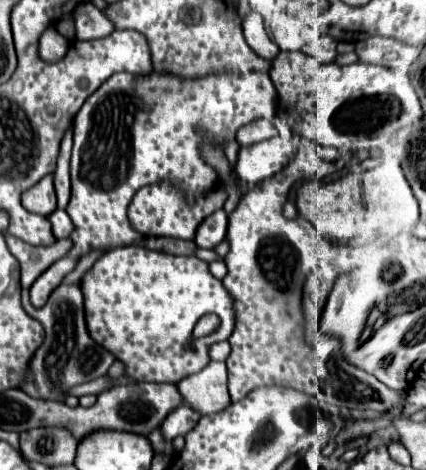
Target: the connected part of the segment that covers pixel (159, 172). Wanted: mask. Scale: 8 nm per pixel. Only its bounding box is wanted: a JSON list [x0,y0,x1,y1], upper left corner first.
[31,73,277,309]

